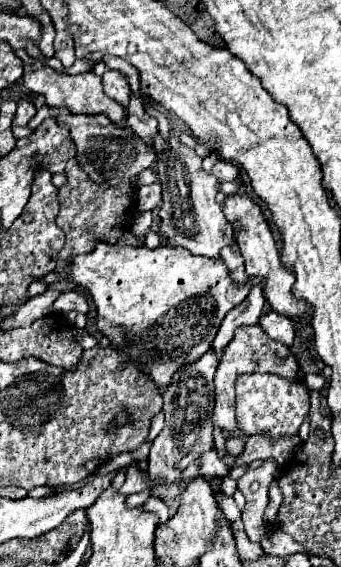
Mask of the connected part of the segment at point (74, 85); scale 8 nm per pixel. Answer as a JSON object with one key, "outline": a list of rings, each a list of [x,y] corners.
{"outline":[[[36,61],[34,65],[24,67],[23,82],[26,83],[26,87],[30,91],[44,95],[46,105],[50,105],[50,107],[68,105],[72,113],[88,113],[88,115],[104,113],[104,115],[110,117],[110,121],[114,121],[114,125],[126,125],[126,109],[118,101],[110,99],[104,93],[102,79],[98,75],[94,75],[92,71],[80,73],[80,75],[58,75],[52,67]]]}

